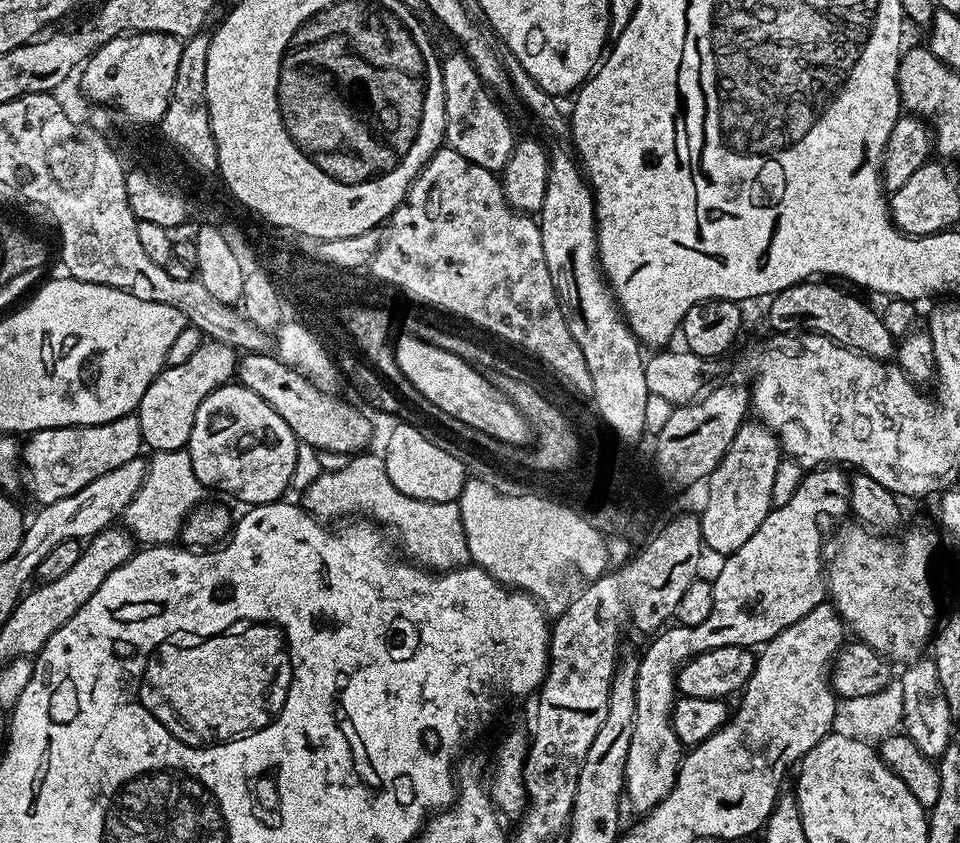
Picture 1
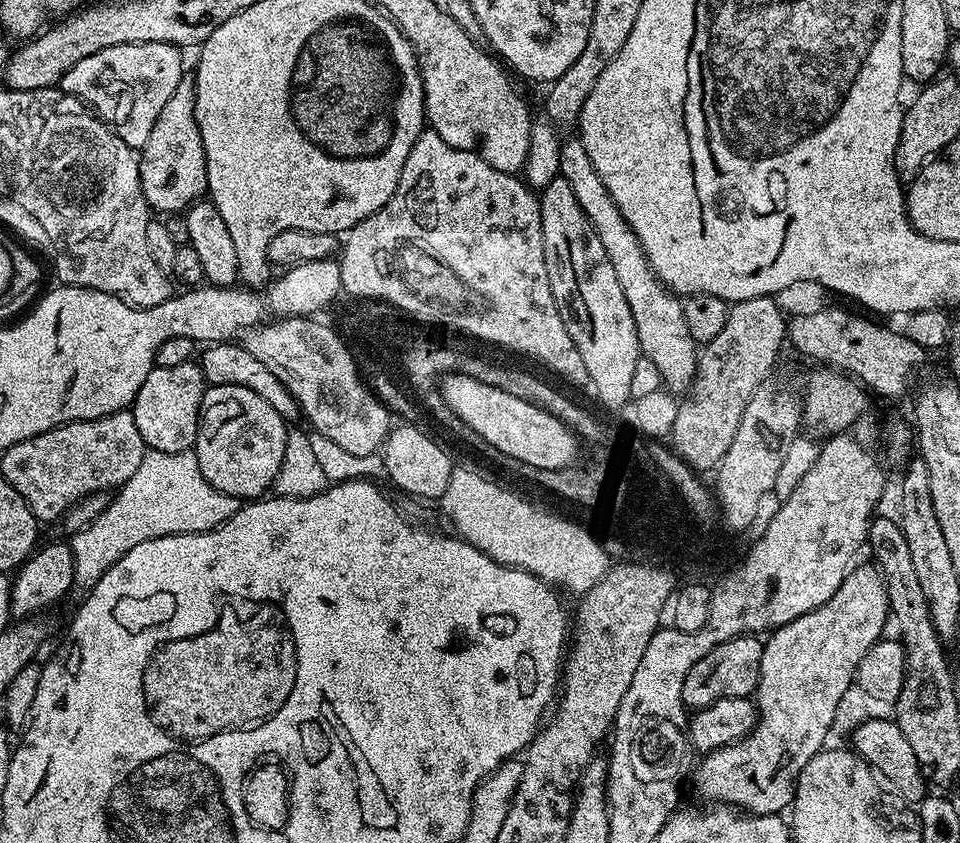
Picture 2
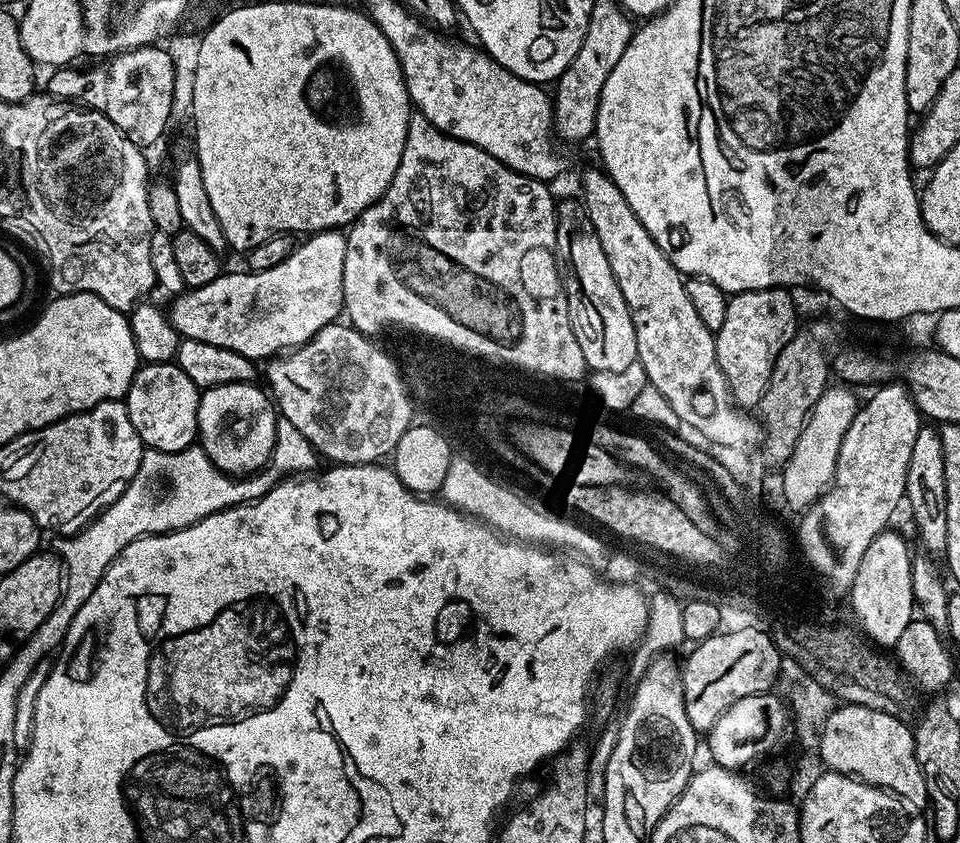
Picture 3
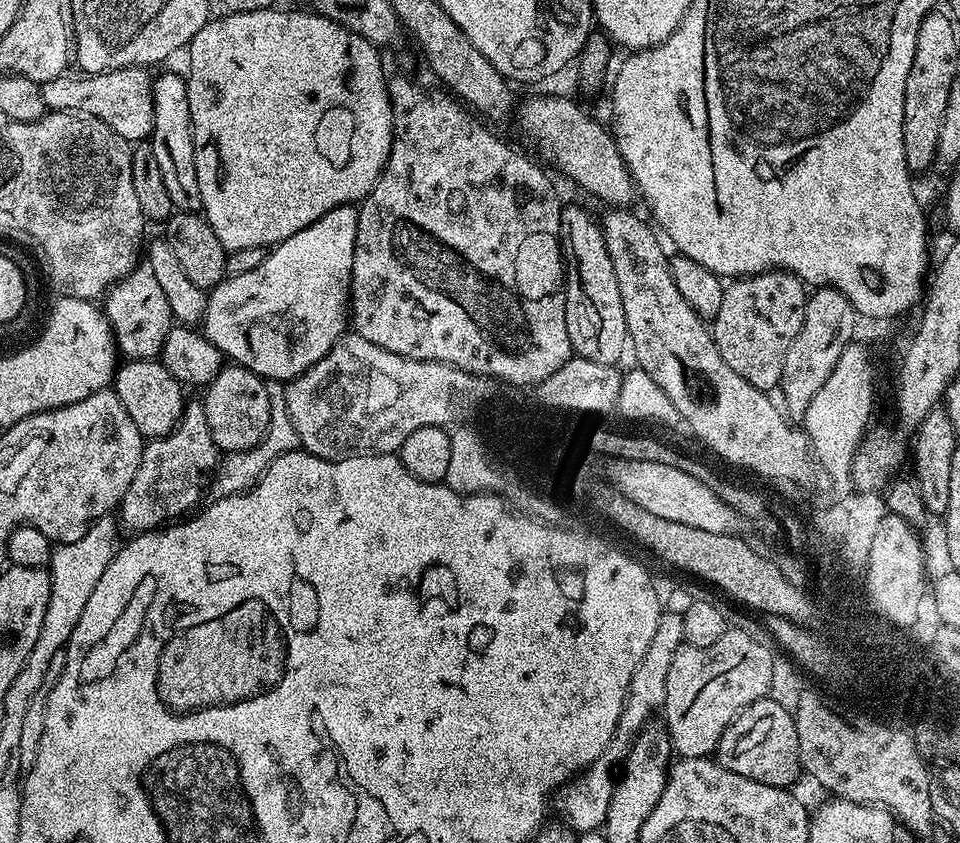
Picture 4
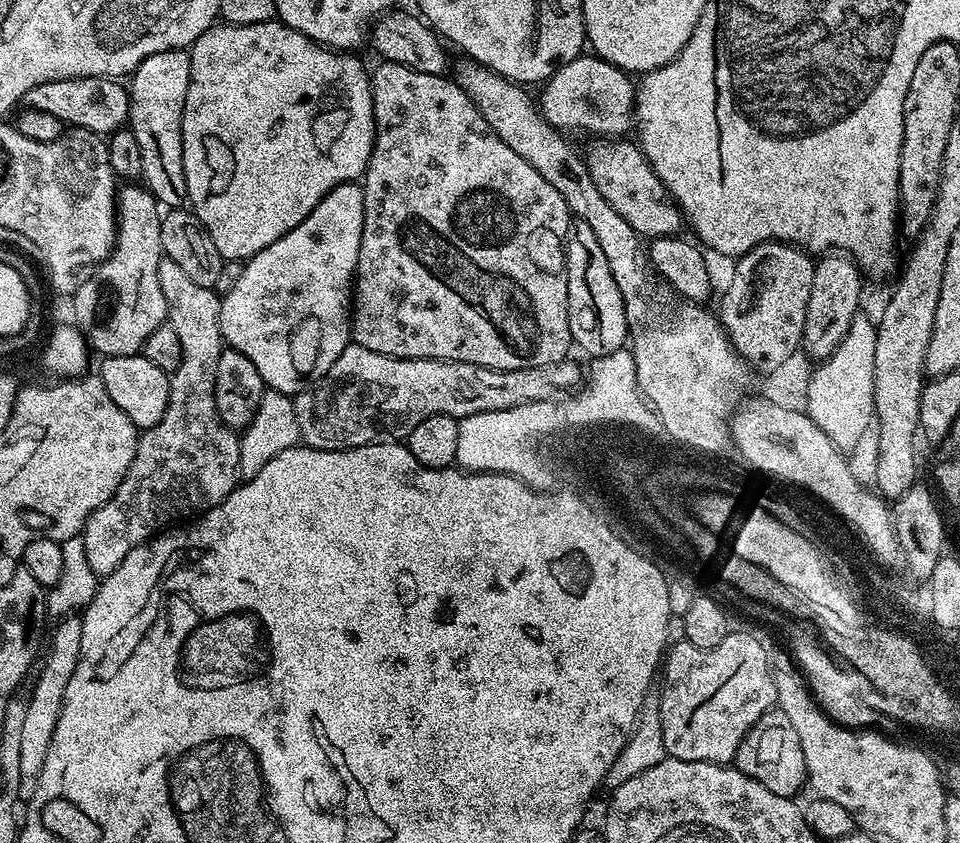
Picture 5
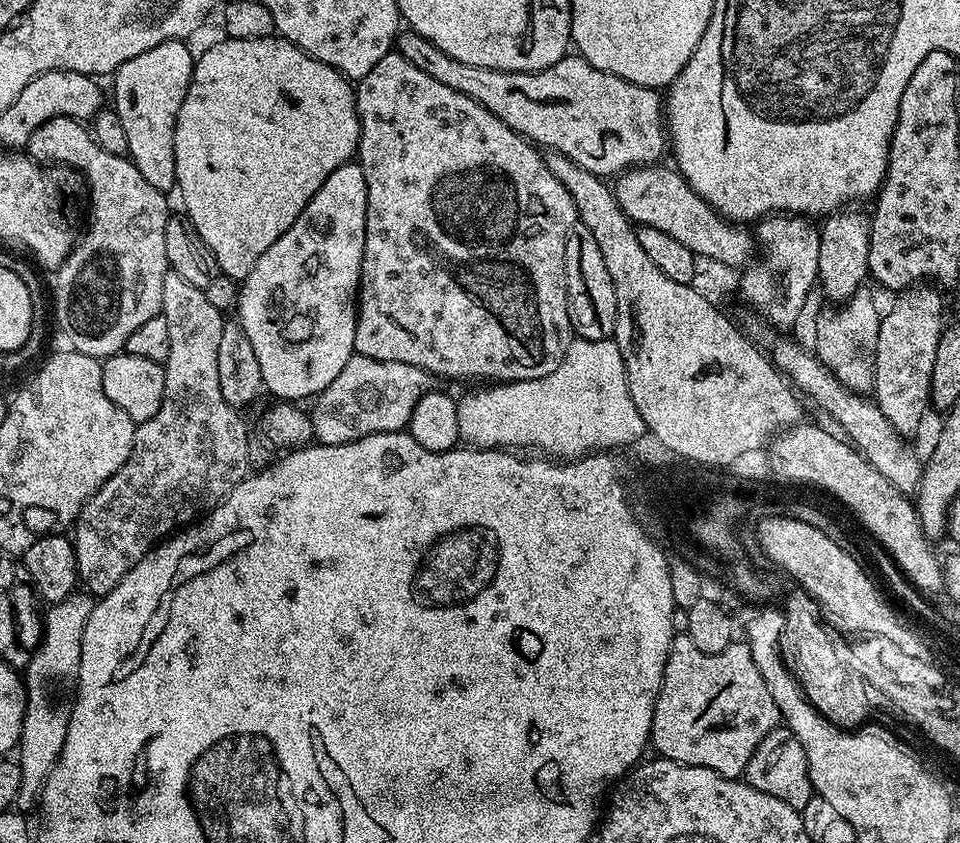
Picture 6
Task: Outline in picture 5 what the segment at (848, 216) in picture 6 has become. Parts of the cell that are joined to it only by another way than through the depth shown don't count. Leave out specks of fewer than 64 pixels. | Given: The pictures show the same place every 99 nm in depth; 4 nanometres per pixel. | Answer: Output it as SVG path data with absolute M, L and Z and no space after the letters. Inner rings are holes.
M824 254L815 261L814 282L810 282L810 302L806 302L803 351L812 358L831 354L850 330L852 317L861 311L860 280L862 273L847 254Z

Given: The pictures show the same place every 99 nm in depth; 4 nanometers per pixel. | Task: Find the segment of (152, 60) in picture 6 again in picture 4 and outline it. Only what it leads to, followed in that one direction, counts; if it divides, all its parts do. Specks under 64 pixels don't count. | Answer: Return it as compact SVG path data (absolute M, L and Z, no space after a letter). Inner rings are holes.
M164 72L152 81L154 98L154 126L150 143L154 155L158 157L158 166L162 170L162 182L166 182L166 191L170 193L173 209L182 212L200 212L202 190L198 190L198 170L194 166L194 138L192 137L192 119L188 101L188 81L176 72Z

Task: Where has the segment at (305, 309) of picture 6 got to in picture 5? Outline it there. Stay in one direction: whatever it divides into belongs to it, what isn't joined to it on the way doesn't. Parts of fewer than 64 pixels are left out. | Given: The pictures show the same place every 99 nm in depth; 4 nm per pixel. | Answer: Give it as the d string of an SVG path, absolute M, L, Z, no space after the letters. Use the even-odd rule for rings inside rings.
M356 182L339 184L324 195L322 202L318 202L318 206L314 206L314 210L310 210L307 218L298 222L294 230L247 261L242 278L234 282L229 292L223 293L220 302L223 343L246 354L246 358L254 362L267 387L295 397L296 393L303 392L321 380L350 342L354 277L358 266L358 250L362 246L363 221L363 187Z

